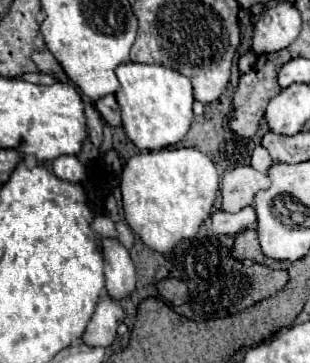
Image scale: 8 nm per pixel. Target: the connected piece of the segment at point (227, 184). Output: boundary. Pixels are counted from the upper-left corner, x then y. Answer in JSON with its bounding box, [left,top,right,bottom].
[221,166,269,214]

